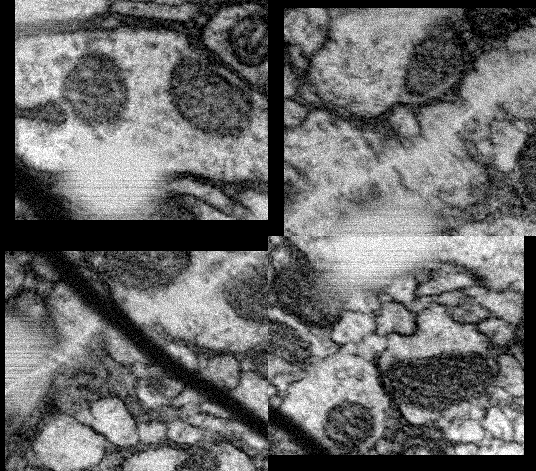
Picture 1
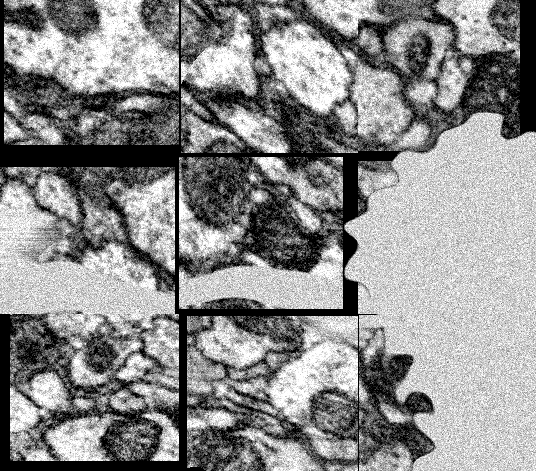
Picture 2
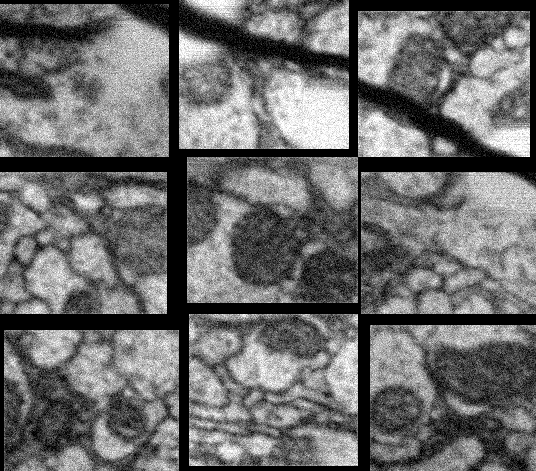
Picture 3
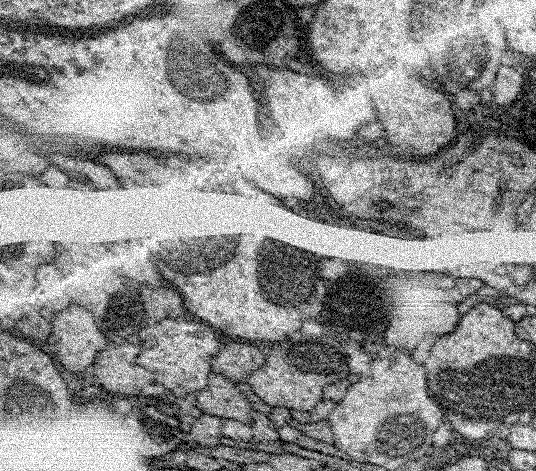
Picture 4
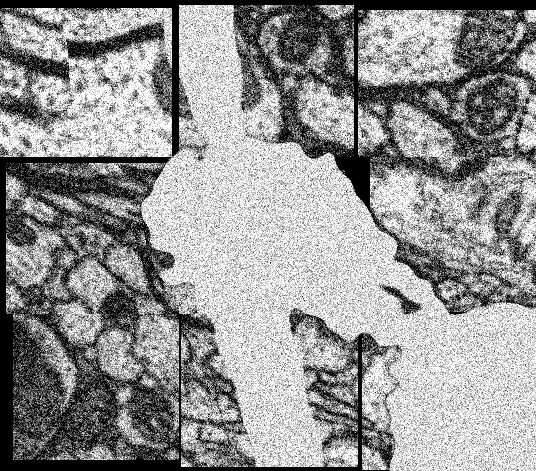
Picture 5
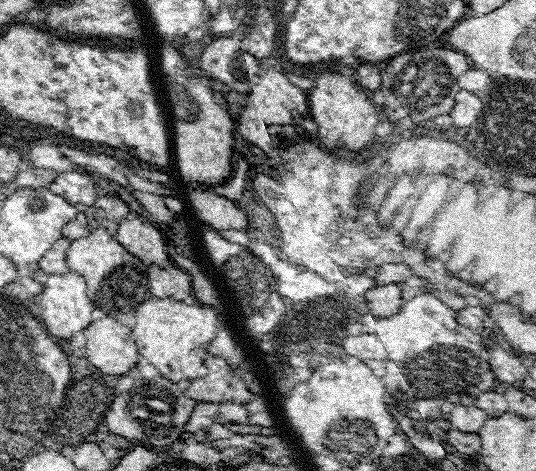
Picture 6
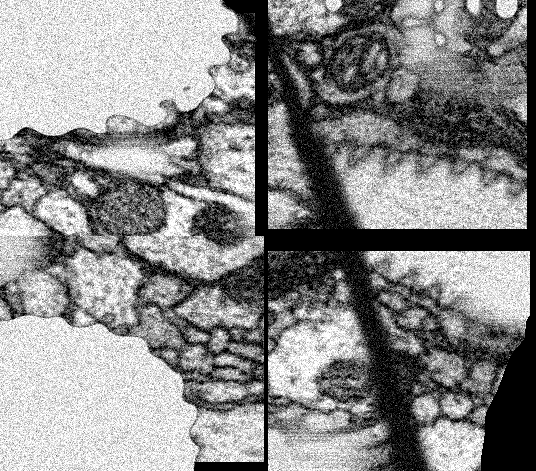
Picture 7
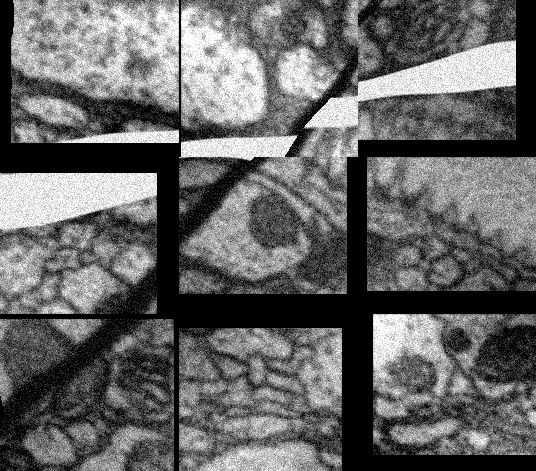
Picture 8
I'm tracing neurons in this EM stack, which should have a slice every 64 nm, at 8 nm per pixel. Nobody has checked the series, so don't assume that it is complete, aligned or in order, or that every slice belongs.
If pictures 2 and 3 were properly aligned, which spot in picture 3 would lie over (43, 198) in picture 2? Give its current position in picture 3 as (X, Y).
(78, 265)

